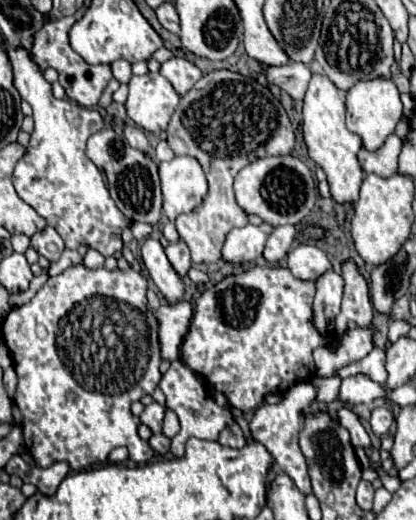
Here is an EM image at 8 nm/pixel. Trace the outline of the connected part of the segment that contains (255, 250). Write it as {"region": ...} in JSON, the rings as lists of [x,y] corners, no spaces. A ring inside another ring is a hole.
{"region":[[[266,223],[245,225],[241,229],[231,229],[221,247],[221,259],[227,263],[251,263],[263,253],[263,245],[274,228]]]}

